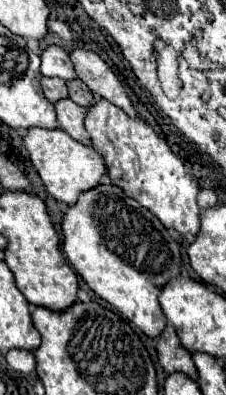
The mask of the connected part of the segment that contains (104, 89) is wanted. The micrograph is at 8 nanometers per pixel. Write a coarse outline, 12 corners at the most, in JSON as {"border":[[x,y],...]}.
{"border":[[83,47],[69,51],[77,77],[99,97],[135,117],[109,65]]}

